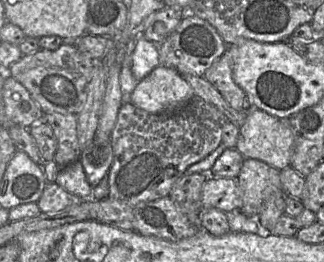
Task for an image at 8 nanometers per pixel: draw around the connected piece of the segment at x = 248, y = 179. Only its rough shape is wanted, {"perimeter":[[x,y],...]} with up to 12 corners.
{"perimeter":[[244,159],[236,178],[240,212],[256,218],[272,195],[285,195],[280,171]]}

